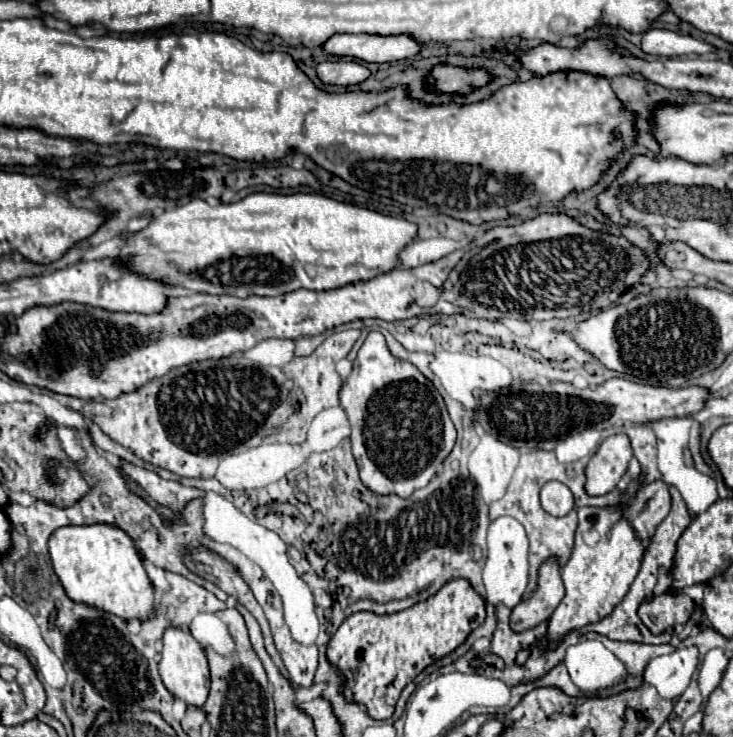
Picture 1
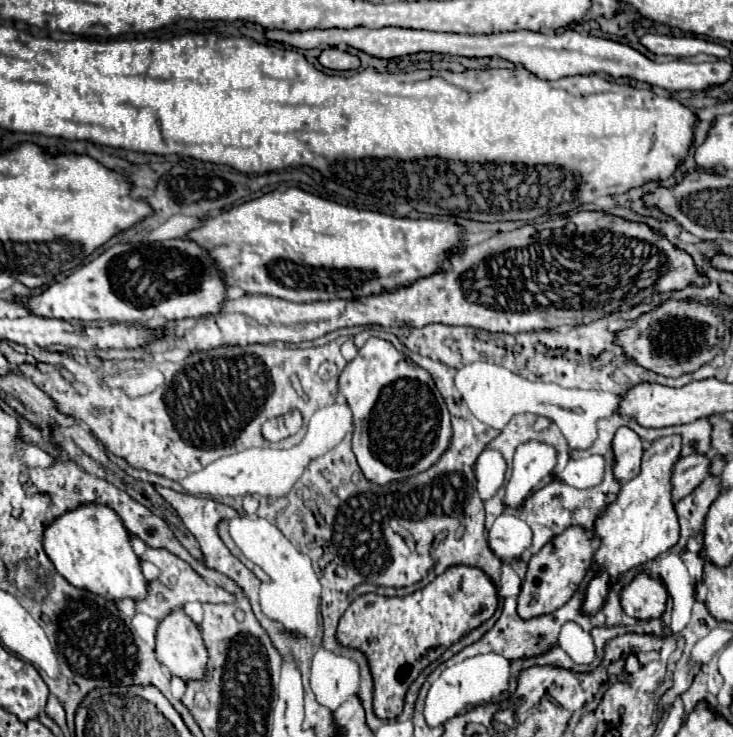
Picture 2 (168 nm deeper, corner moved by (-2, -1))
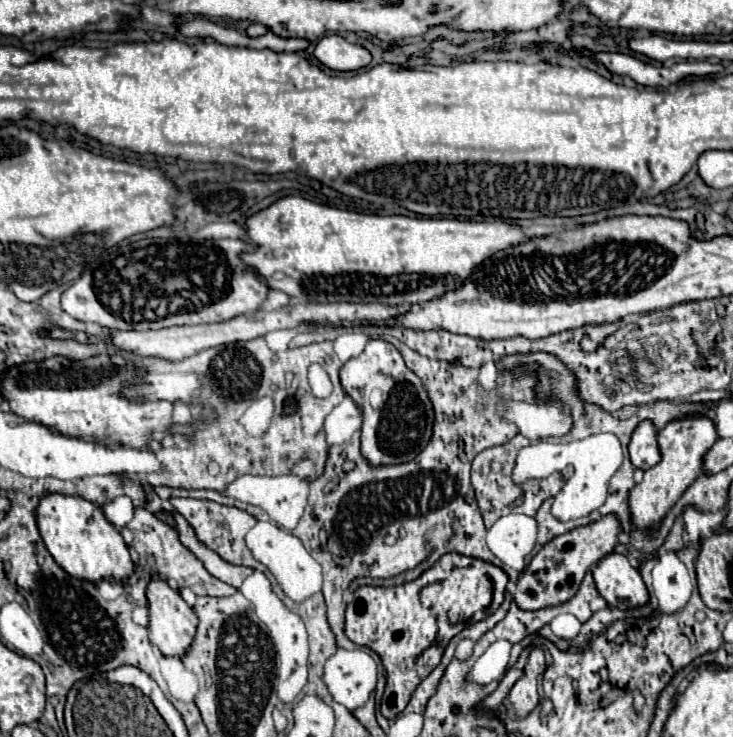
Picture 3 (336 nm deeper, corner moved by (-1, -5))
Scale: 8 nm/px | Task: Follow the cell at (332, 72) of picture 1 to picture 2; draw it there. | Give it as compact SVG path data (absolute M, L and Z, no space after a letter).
M325 48L319 56L319 64L329 70L357 70L359 58L337 48Z

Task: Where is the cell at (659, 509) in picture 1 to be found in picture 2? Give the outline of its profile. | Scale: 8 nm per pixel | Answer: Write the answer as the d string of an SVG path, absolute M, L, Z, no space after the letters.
M701 454L681 458L671 474L671 502L677 504L707 476L709 458Z

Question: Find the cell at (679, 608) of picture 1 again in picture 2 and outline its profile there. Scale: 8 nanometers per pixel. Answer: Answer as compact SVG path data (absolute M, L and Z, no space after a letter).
M639 574L627 588L621 592L621 604L629 618L633 620L651 620L661 618L667 608L667 588L663 582L647 574Z

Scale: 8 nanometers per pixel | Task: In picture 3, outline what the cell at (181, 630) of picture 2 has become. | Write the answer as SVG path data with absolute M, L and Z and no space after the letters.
M160 576L150 578L150 584L146 586L146 598L148 598L148 612L150 612L150 624L148 624L150 642L156 644L160 652L166 656L186 654L198 626L198 618L194 610L182 600L180 592L170 588L170 584L166 584L166 580L162 580Z

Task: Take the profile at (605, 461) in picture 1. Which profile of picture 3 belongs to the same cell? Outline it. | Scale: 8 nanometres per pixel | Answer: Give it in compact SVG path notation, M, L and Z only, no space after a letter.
M650 420L640 422L640 426L634 430L630 440L630 460L636 468L648 470L658 460L662 460L662 454L658 452L658 430Z

